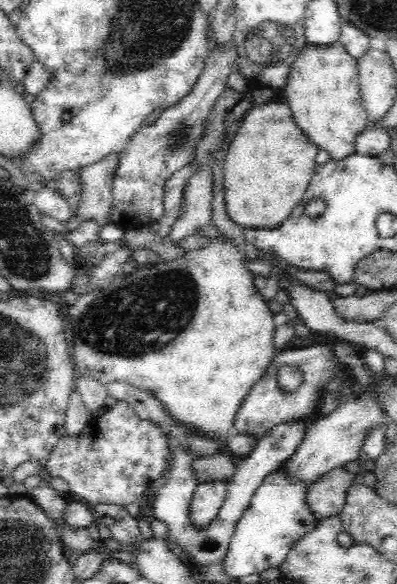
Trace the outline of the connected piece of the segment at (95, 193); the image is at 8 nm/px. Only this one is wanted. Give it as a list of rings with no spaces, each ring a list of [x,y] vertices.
[[[111,153],[93,165],[85,165],[79,169],[81,175],[81,199],[77,217],[81,221],[97,221],[101,225],[111,221],[111,203],[113,203],[113,181],[115,171],[119,167],[119,153]]]

